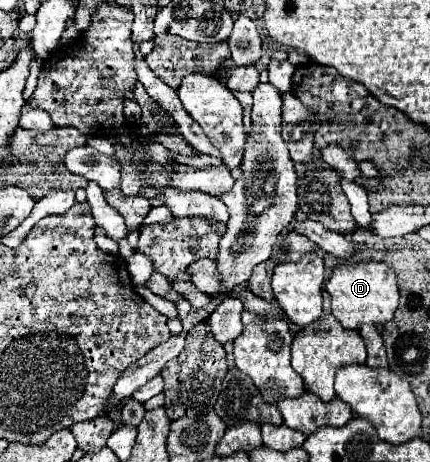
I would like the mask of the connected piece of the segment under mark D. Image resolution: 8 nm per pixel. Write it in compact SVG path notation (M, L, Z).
M359 262L359 264L337 264L331 278L325 282L325 290L331 294L333 316L349 330L357 330L361 324L385 324L393 318L399 304L397 278L391 266L385 262Z

